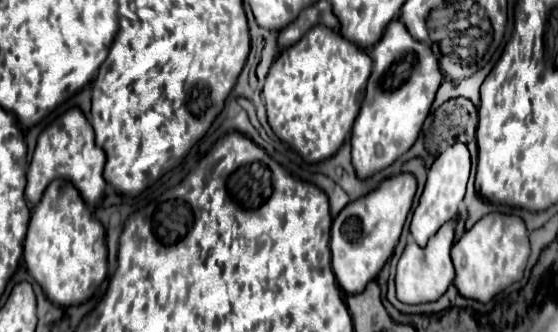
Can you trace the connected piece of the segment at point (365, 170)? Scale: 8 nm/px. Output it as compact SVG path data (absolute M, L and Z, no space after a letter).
M393 20L387 26L383 40L373 48L371 58L373 72L351 132L353 168L361 180L385 170L415 144L435 100L435 92L443 82L443 74L431 48L413 40L401 20Z

